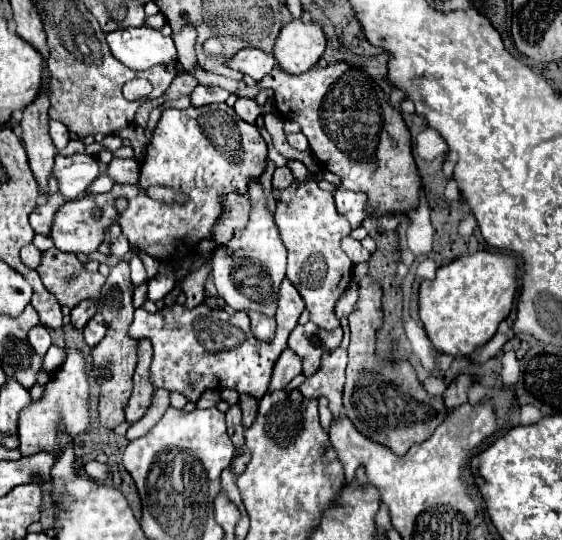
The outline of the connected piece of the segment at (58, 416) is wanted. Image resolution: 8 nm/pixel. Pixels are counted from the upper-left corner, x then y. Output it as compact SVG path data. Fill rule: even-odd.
M64 348L64 350L66 350L66 360L62 362L62 366L58 370L54 370L48 384L44 384L42 398L32 400L28 404L28 408L24 408L20 412L18 436L20 436L22 456L56 450L58 438L60 438L60 428L70 440L74 440L78 434L88 432L88 428L90 428L90 410L88 410L90 382L88 382L88 372L86 372L86 360L78 348Z

